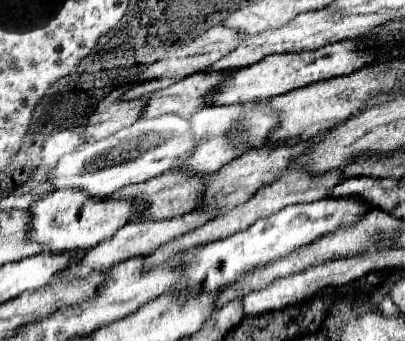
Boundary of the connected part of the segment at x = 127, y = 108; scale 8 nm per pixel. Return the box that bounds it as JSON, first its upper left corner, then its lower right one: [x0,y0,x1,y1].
[82,87,146,141]

